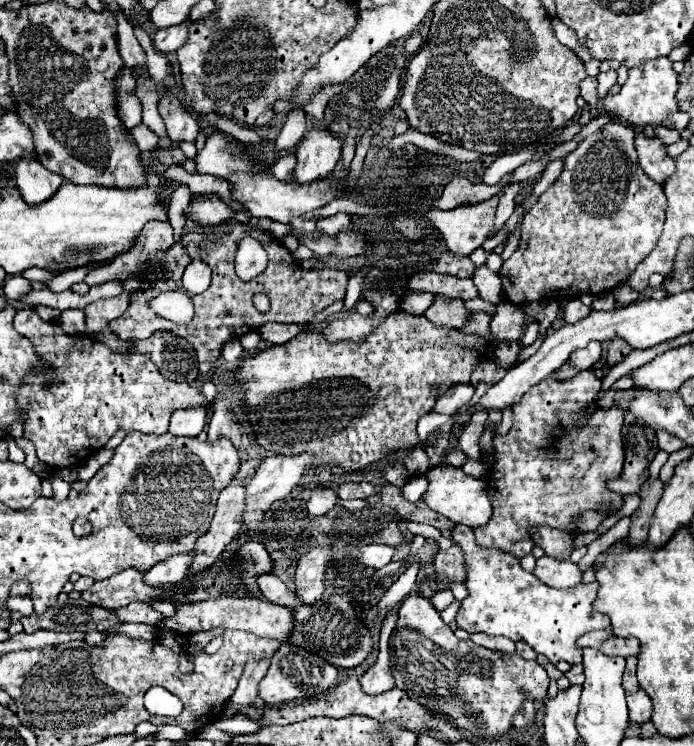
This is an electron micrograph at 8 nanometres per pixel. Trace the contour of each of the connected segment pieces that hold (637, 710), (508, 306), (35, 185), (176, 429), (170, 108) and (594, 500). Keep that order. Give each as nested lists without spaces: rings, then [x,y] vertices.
[[[640,689],[638,693],[632,693],[626,697],[628,701],[628,711],[630,711],[630,721],[634,723],[648,723],[650,713],[652,713],[652,701],[650,697]]]
[[[510,301],[498,303],[498,309],[490,323],[490,331],[494,341],[520,341],[526,331],[524,311]]]
[[[22,157],[16,165],[16,187],[30,207],[48,201],[62,185],[62,177],[48,171],[36,157]]]
[[[180,409],[176,413],[172,413],[170,419],[170,433],[172,435],[186,435],[186,437],[194,437],[200,435],[200,431],[206,425],[206,409]]]
[[[164,95],[158,101],[158,111],[166,123],[168,137],[176,143],[182,143],[182,141],[196,143],[200,127],[196,123],[194,115],[188,113],[188,109],[180,109],[180,105],[172,105],[172,101],[178,101],[178,99],[172,95]]]
[[[582,371],[572,379],[560,381],[556,373],[548,379],[534,385],[532,391],[524,393],[524,397],[512,405],[514,423],[506,435],[494,435],[494,463],[490,465],[486,477],[486,491],[494,513],[484,527],[476,527],[474,535],[478,545],[498,547],[516,557],[524,557],[532,553],[534,541],[530,537],[530,529],[534,527],[554,527],[566,533],[576,531],[576,519],[584,511],[604,511],[610,509],[610,515],[616,515],[624,503],[624,497],[608,489],[608,481],[618,479],[624,465],[624,449],[622,449],[622,421],[624,411],[620,407],[596,409],[588,415],[588,421],[578,427],[572,421],[572,413],[588,413],[588,407],[600,393],[602,381],[592,371]]]

